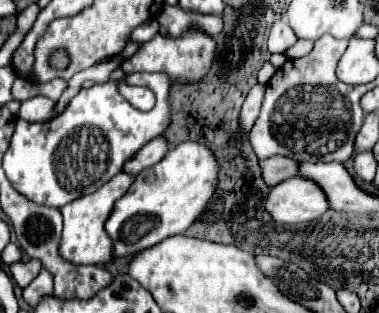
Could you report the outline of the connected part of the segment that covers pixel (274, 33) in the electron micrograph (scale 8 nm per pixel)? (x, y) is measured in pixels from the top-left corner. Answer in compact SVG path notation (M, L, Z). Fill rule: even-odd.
M275 21L271 31L269 31L267 49L269 49L269 53L281 53L287 47L291 47L295 41L297 41L297 37L291 31L291 27L285 21Z

